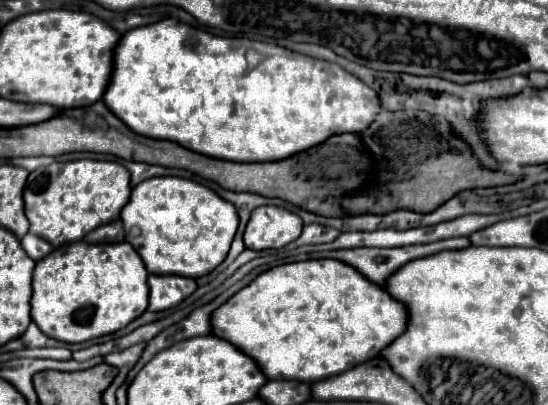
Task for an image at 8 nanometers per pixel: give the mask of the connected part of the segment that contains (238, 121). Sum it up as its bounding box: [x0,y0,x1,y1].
[104,17,384,163]

